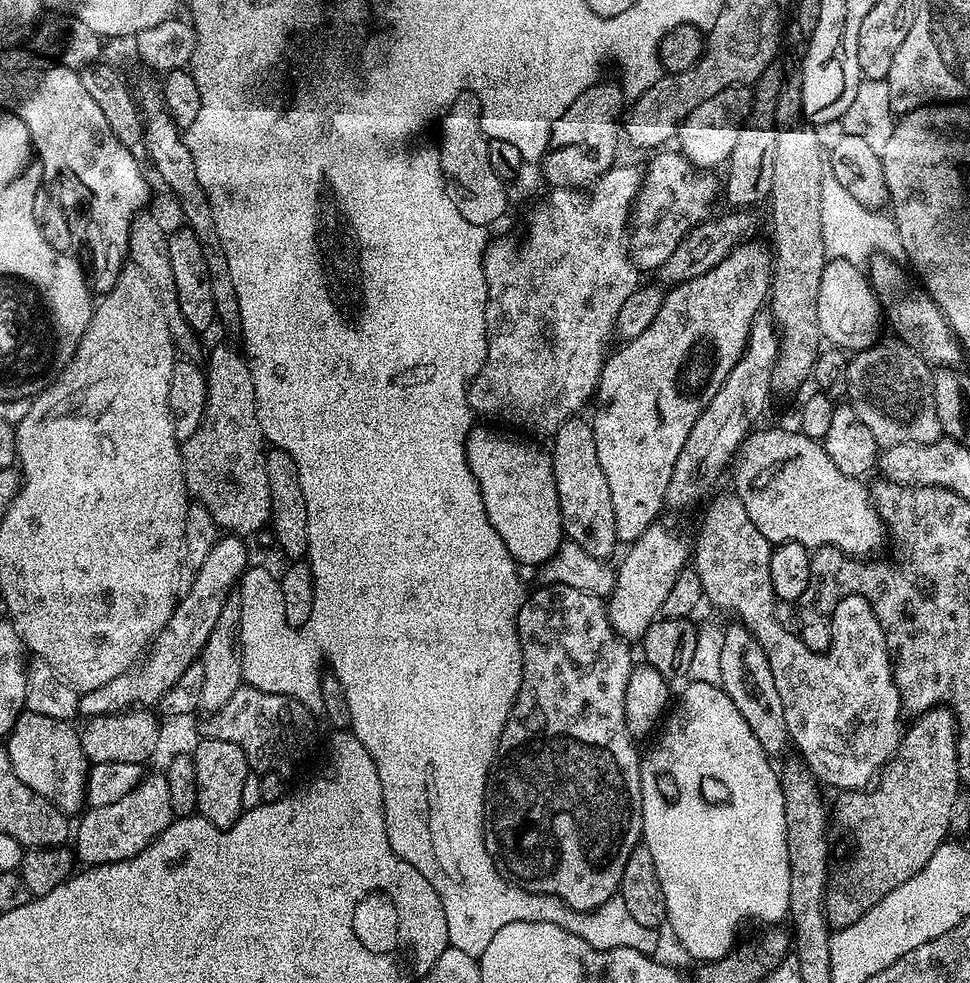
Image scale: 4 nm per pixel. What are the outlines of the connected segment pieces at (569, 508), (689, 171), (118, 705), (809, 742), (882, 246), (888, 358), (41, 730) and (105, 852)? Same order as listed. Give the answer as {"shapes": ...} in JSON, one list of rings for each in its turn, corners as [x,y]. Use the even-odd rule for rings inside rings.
{"shapes":[[[[573,418],[565,422],[550,440],[550,444],[552,444],[550,455],[554,482],[558,490],[562,526],[565,537],[569,541],[576,543],[594,558],[607,561],[611,552],[618,547],[616,527],[614,526],[614,502],[610,498],[610,482],[606,482],[606,474],[602,474],[602,462],[598,462],[598,446],[594,442],[592,425],[587,419],[580,419]]],[[[660,150],[643,173],[640,193],[630,217],[630,255],[637,269],[659,270],[678,250],[678,246],[704,220],[713,215],[712,203],[716,200],[716,180],[711,171],[699,174],[679,151]]],[[[231,534],[221,535],[217,539],[206,554],[202,566],[195,569],[193,576],[196,577],[193,578],[188,593],[185,596],[183,593],[177,599],[171,618],[152,641],[147,655],[118,674],[118,678],[110,678],[106,686],[98,686],[98,690],[83,693],[80,697],[81,717],[105,716],[128,709],[148,710],[159,705],[160,699],[176,685],[185,670],[199,661],[206,646],[206,638],[210,638],[210,630],[214,630],[218,614],[222,614],[222,606],[226,606],[238,581],[249,567],[248,548],[244,544],[247,543],[241,537]]],[[[735,494],[718,497],[709,506],[708,513],[705,514],[704,521],[700,524],[700,537],[697,538],[696,544],[694,540],[694,567],[698,578],[702,578],[704,600],[707,603],[712,603],[716,608],[721,608],[724,612],[729,612],[732,618],[735,618],[746,630],[750,630],[750,634],[754,634],[758,646],[762,646],[762,650],[766,654],[766,662],[770,662],[770,674],[774,674],[774,686],[778,690],[778,698],[782,698],[782,710],[786,714],[788,739],[794,745],[794,748],[800,751],[801,757],[799,756],[799,759],[816,775],[817,781],[824,786],[829,784],[830,787],[836,788],[835,790],[867,789],[879,777],[884,765],[896,755],[896,751],[900,748],[902,735],[902,724],[900,728],[900,716],[902,717],[900,691],[892,677],[892,660],[888,657],[888,647],[886,646],[886,638],[882,634],[882,626],[878,622],[870,602],[866,602],[866,598],[845,596],[841,600],[839,608],[832,613],[832,646],[830,654],[815,652],[807,648],[800,641],[799,635],[796,632],[786,630],[786,626],[782,626],[782,622],[778,622],[776,617],[778,601],[774,594],[774,586],[770,586],[770,554],[772,550],[773,545],[769,544],[768,539],[762,534],[758,534],[758,526],[754,526],[754,522],[750,522],[750,514],[746,514],[746,506],[742,506],[742,502]]],[[[831,170],[822,178],[822,242],[828,260],[849,260],[863,265],[873,256],[888,256],[900,262],[905,259],[898,226],[887,211],[867,208],[850,195],[834,178]]],[[[889,338],[855,353],[848,362],[847,403],[866,422],[881,449],[907,444],[932,444],[944,436],[934,404],[933,369],[910,346]]],[[[25,710],[6,737],[8,758],[14,774],[18,774],[18,778],[22,778],[30,790],[42,794],[42,798],[65,814],[79,813],[85,807],[84,787],[90,767],[90,761],[82,750],[80,733],[72,727],[69,721],[46,718],[46,714]]],[[[163,774],[145,775],[140,784],[134,786],[130,794],[118,798],[118,802],[110,802],[110,806],[88,808],[80,818],[80,825],[74,828],[74,856],[79,863],[81,860],[81,865],[117,864],[134,858],[146,850],[146,846],[150,846],[150,842],[154,842],[174,819],[166,778]]]]}

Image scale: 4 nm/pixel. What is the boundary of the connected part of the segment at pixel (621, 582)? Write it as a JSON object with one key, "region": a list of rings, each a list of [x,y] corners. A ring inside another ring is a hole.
{"region":[[[657,522],[642,534],[642,538],[631,541],[624,561],[615,569],[616,585],[607,597],[608,621],[621,640],[640,642],[652,623],[664,611],[666,597],[674,586],[678,574],[690,560],[690,544],[676,532],[671,532],[664,522]]]}

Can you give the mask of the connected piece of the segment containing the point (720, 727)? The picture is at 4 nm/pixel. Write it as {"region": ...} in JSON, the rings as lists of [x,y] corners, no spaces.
{"region":[[[697,680],[685,685],[676,709],[674,704],[663,721],[664,733],[661,734],[660,741],[646,752],[640,762],[642,822],[644,823],[642,844],[650,850],[650,855],[654,858],[654,870],[658,870],[658,882],[662,882],[662,894],[666,894],[667,927],[672,927],[677,942],[696,959],[696,962],[707,962],[721,960],[728,955],[733,947],[732,939],[736,936],[736,927],[743,920],[754,919],[759,914],[760,908],[776,908],[772,912],[773,918],[776,919],[773,921],[780,922],[780,919],[785,919],[785,910],[790,906],[790,858],[786,858],[786,810],[782,798],[780,772],[772,765],[775,763],[764,753],[758,738],[754,738],[754,730],[746,726],[746,718],[738,714],[738,706],[730,702],[730,698],[720,685]]]}

